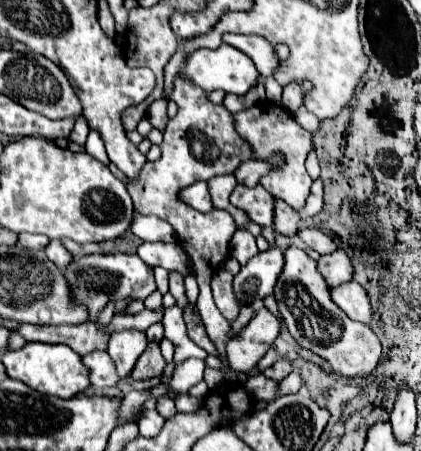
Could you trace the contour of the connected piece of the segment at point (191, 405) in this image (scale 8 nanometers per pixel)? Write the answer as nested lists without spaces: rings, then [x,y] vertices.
[[[180,396],[180,398],[176,400],[178,412],[198,412],[200,406],[202,406],[202,400],[192,398],[192,396]]]

